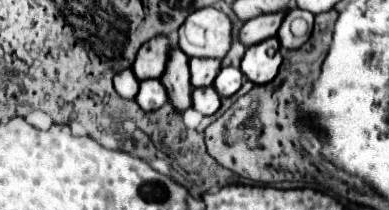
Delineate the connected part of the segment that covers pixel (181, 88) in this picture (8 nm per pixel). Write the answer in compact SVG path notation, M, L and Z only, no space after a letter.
M176 46L170 52L170 60L166 72L162 74L160 82L166 86L168 100L176 112L186 112L192 106L192 84L188 72L188 56Z

